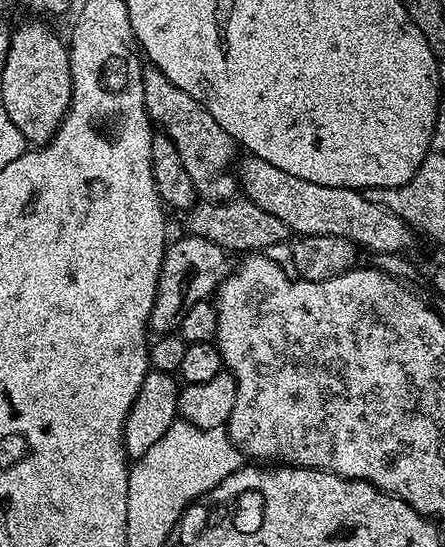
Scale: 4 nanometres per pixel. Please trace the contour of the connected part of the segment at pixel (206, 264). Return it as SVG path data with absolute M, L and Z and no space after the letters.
M183 236L177 241L175 238L164 250L154 311L148 320L149 330L156 335L175 334L192 302L209 300L230 272L226 250L205 237Z

